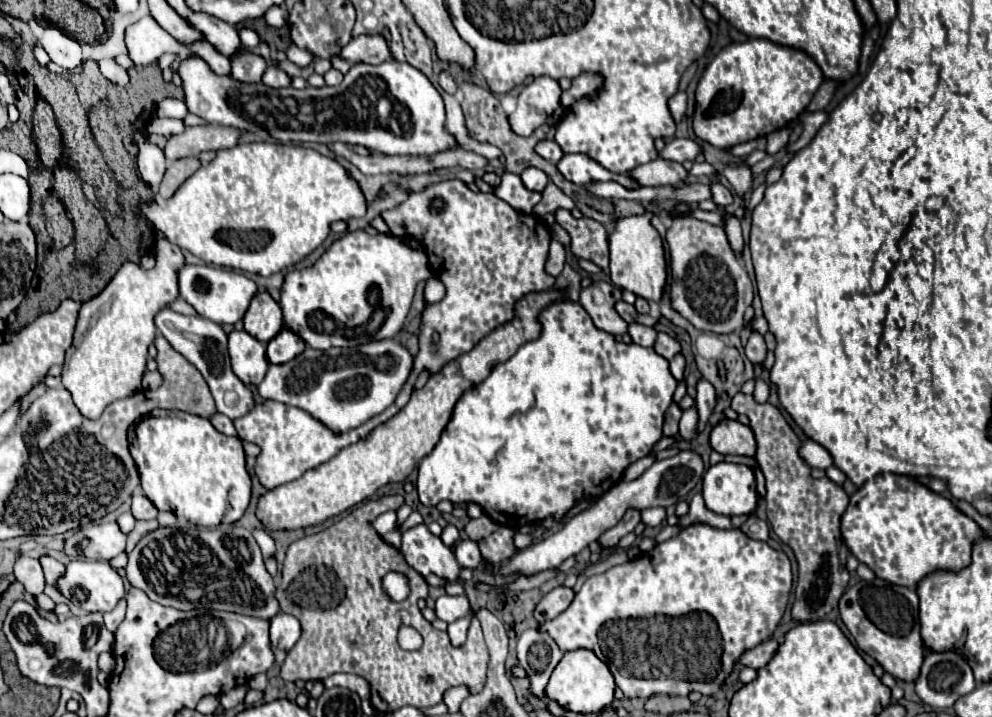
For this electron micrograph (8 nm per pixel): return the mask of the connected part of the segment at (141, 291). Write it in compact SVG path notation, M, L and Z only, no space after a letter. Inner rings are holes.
M167 239L157 241L154 256L156 264L149 271L135 263L123 263L107 287L81 307L73 345L65 353L61 385L71 393L73 403L87 419L97 419L115 399L141 391L147 347L155 339L153 317L179 297L177 269L185 265L181 249Z

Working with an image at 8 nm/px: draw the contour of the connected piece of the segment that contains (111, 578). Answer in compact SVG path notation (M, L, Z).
M71 561L67 565L65 575L59 579L59 591L61 595L71 595L73 603L77 603L81 609L89 613L107 613L115 609L115 605L125 599L125 583L123 577L113 569L107 561Z

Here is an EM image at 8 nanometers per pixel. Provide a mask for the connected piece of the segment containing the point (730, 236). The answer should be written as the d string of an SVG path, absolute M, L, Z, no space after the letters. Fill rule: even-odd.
M723 211L723 219L725 219L723 229L725 229L727 241L729 241L729 245L731 245L733 253L735 253L735 257L741 259L741 255L743 255L743 245L745 245L743 233L741 233L741 221L739 221L735 215L725 213L725 211Z

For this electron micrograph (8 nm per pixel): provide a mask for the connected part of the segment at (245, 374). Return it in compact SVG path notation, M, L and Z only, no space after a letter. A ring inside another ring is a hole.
M233 331L229 333L229 357L233 373L247 387L255 387L263 381L269 367L265 343L251 337L247 331Z

